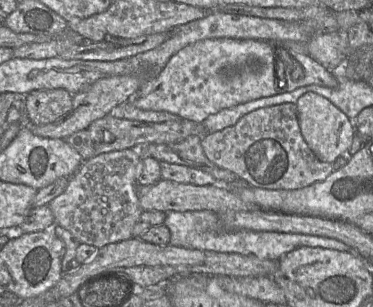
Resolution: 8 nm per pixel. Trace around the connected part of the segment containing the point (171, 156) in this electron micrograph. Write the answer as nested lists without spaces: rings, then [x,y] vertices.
[[[191,135],[185,140],[174,144],[144,145],[146,152],[159,162],[185,165],[210,174],[217,183],[232,183],[238,177],[231,171],[212,163],[205,155],[201,137]]]

